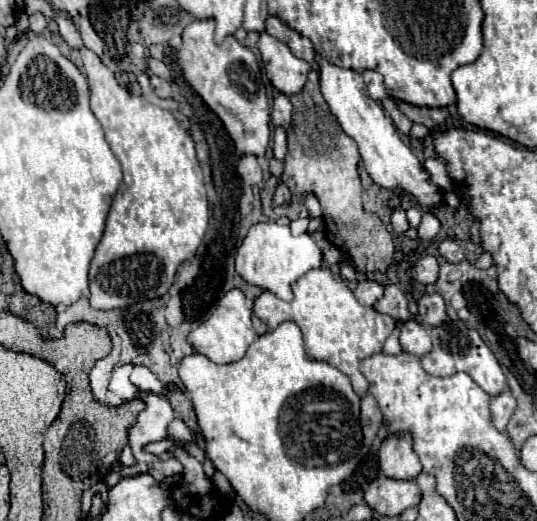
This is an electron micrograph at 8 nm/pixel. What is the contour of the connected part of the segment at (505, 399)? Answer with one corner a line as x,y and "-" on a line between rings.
510,389
502,391
500,395
492,397
492,403
490,403
490,411
494,415
494,425
498,431
504,431
512,413
516,411
516,397
512,395

